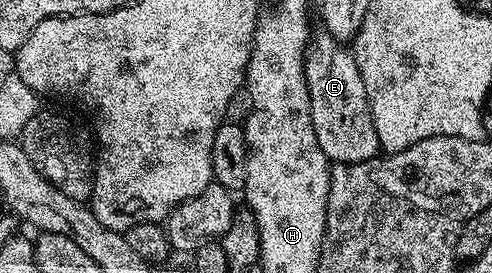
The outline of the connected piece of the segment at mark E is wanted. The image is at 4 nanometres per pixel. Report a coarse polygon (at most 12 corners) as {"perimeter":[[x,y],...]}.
{"perimeter":[[328,31],[305,49],[311,122],[332,163],[376,159],[361,65]]}

